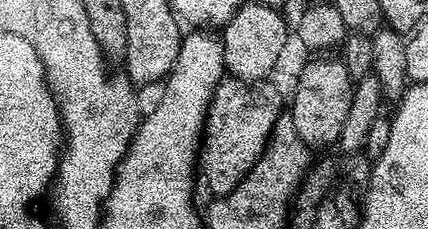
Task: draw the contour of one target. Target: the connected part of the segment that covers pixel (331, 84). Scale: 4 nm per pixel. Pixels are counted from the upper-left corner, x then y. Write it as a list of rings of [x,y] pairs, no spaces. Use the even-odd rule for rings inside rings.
[[[315,56],[312,57],[315,58],[312,62],[304,64],[303,71],[295,82],[295,95],[289,98],[289,116],[297,128],[297,134],[312,148],[334,147],[338,143],[355,91],[355,82],[342,57],[327,57],[331,56]]]

